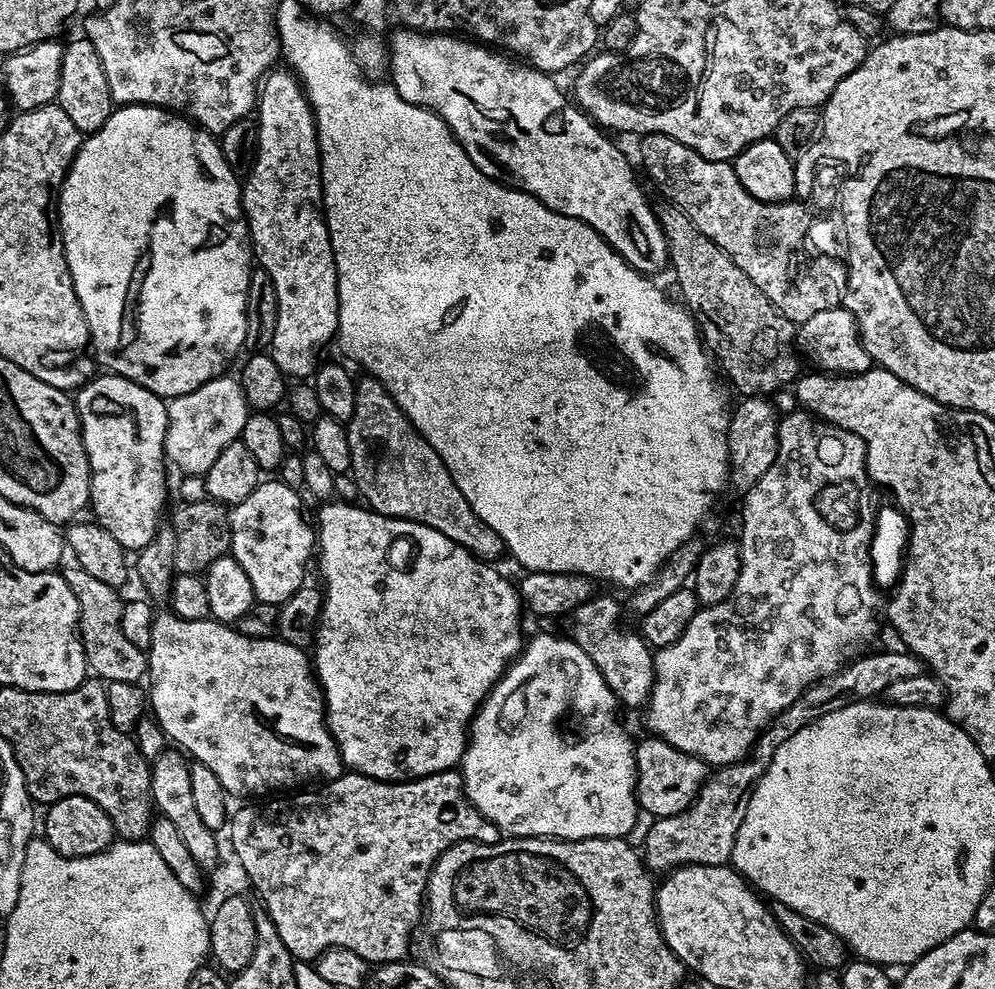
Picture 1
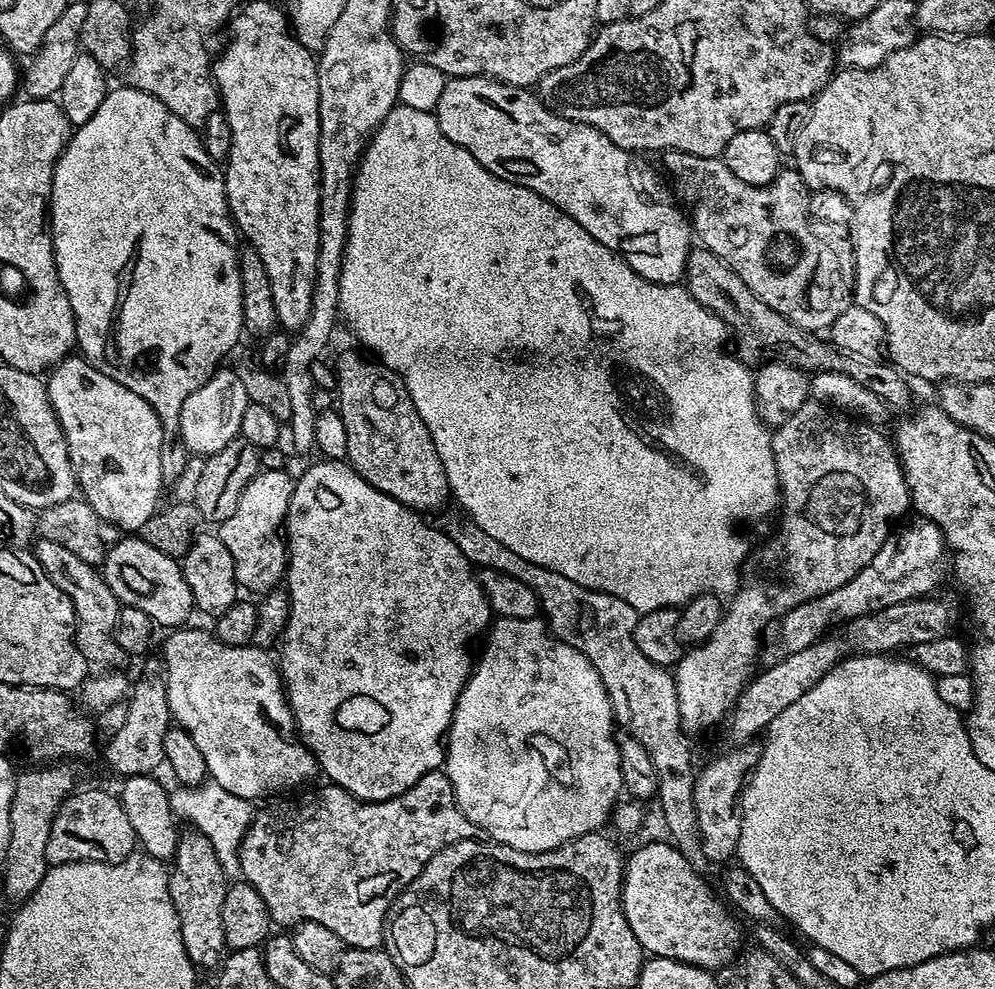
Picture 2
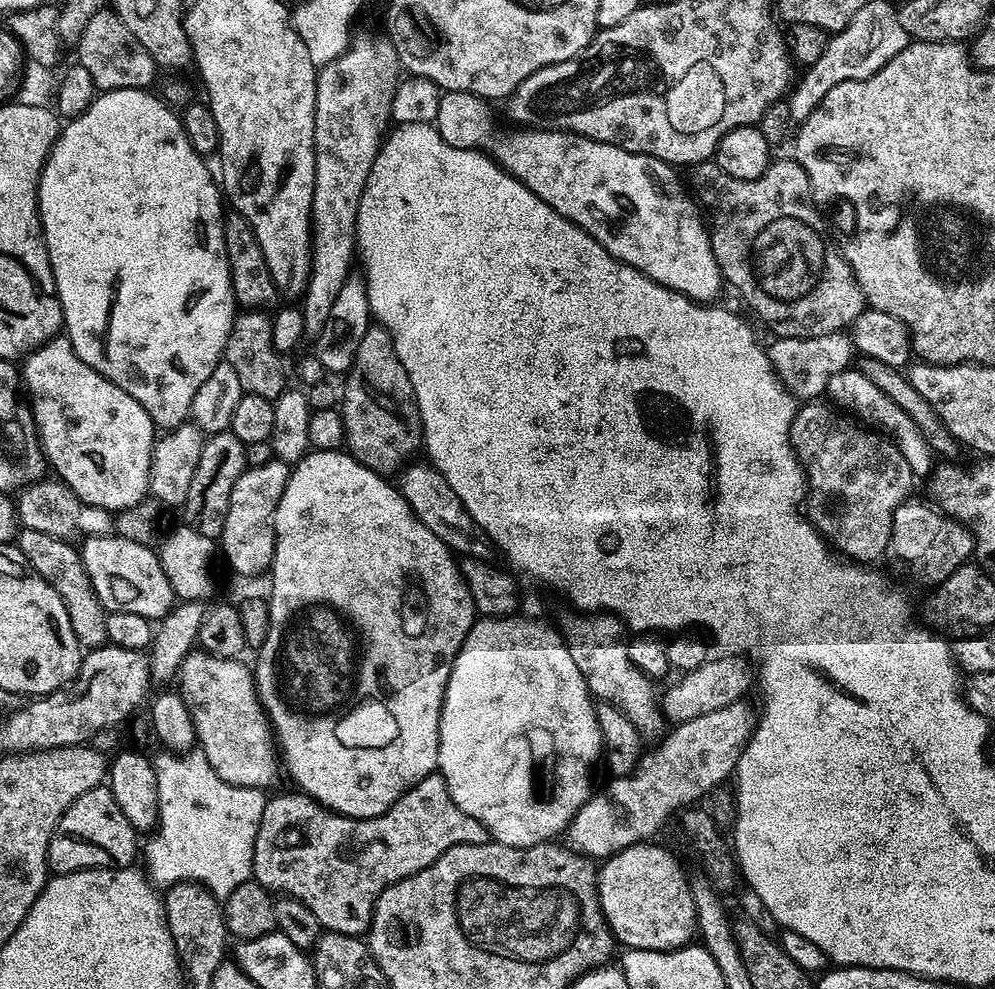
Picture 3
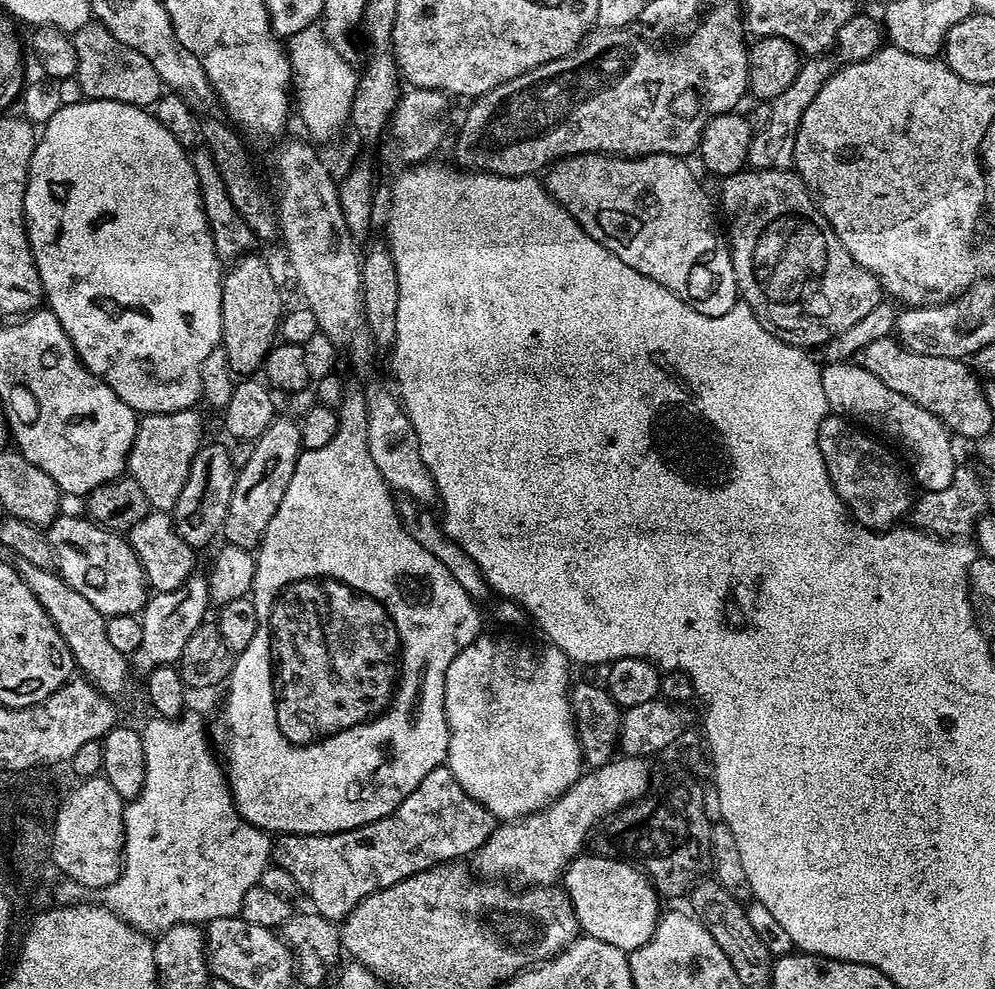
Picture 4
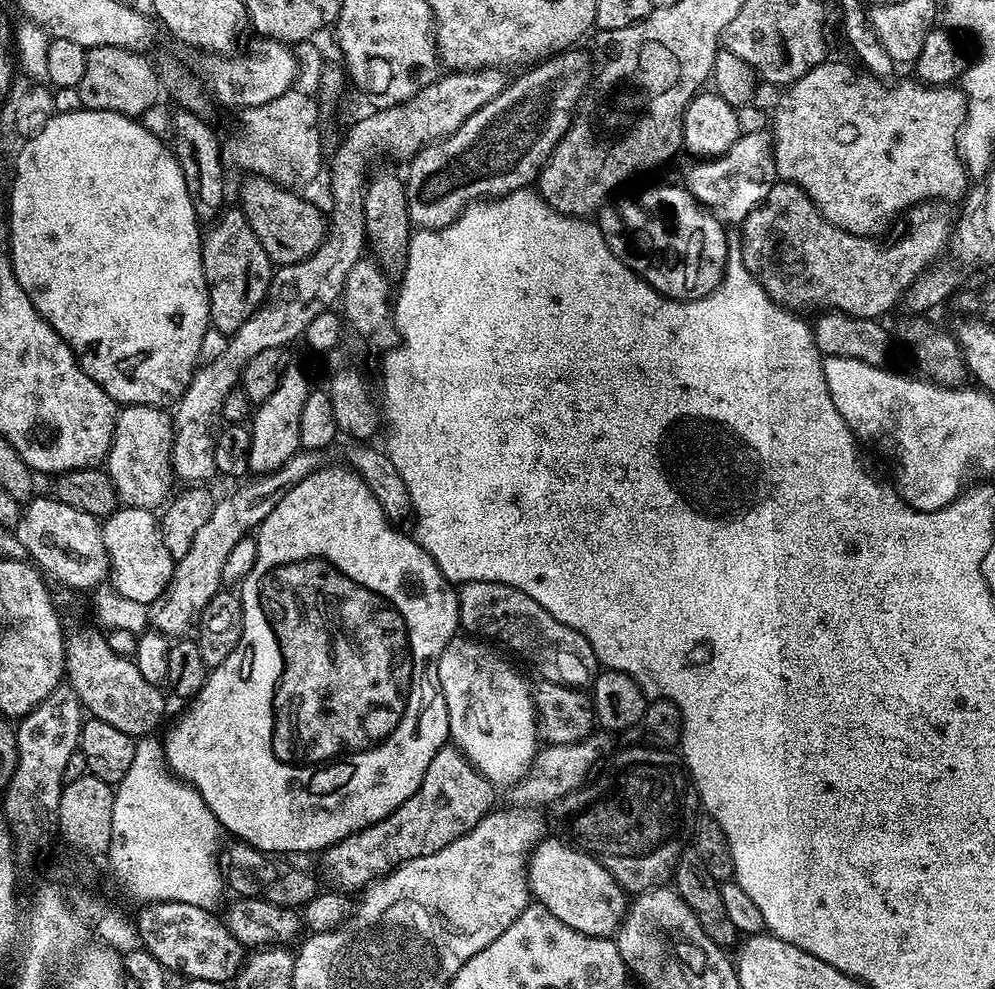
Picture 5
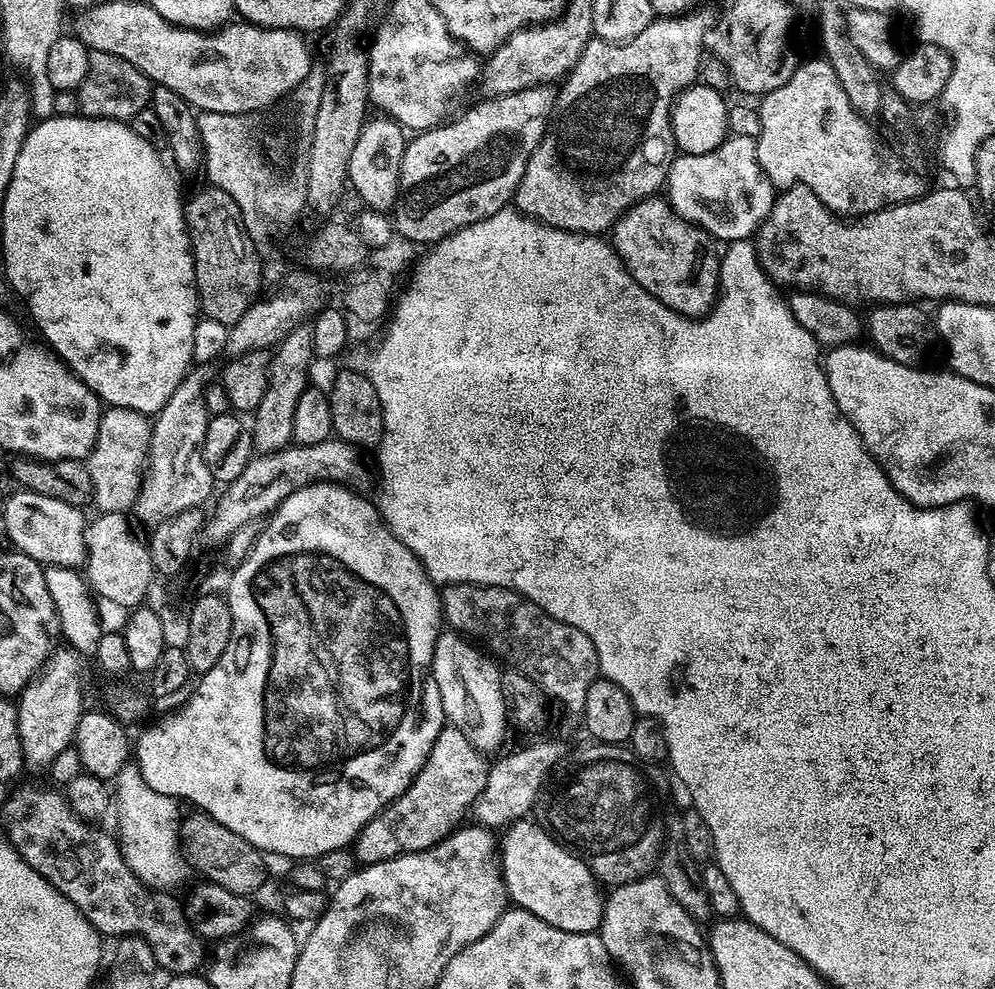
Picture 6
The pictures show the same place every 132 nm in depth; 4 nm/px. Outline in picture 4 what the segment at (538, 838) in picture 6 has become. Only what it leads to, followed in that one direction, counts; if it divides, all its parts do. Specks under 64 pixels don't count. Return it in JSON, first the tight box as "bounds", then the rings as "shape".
{"bounds":[562,854,662,952],"shape":[[[581,854],[569,864],[562,877],[562,887],[568,893],[574,906],[579,931],[586,936],[593,936],[610,946],[618,946],[623,952],[632,952],[640,948],[654,934],[656,923],[662,915],[662,897],[656,891],[651,880],[635,864],[621,858],[612,860],[608,856]]]}

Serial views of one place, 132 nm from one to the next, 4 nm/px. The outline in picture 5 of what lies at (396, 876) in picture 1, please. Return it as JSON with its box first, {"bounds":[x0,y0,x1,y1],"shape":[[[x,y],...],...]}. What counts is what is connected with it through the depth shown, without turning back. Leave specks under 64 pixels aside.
{"bounds":[319,747,497,890],"shape":[[[442,747],[438,754],[434,754],[434,762],[430,762],[426,778],[422,778],[422,786],[418,786],[414,795],[406,798],[398,810],[377,824],[325,848],[319,857],[320,868],[332,883],[329,885],[340,890],[363,890],[381,876],[394,871],[399,864],[434,854],[442,850],[442,846],[450,846],[450,842],[474,830],[474,826],[478,826],[478,822],[493,811],[497,803],[496,792],[494,785],[472,767],[459,748]]]}

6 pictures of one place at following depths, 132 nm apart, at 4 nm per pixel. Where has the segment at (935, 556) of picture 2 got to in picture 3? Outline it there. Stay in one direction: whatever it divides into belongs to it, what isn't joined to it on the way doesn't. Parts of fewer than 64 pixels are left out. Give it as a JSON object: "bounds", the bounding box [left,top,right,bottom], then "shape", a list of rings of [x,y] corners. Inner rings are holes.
{"bounds":[661,498,974,725],"shape":[[[909,498],[898,506],[898,510],[894,510],[890,552],[891,555],[896,555],[898,559],[905,560],[912,567],[912,572],[918,579],[925,580],[926,583],[932,584],[931,586],[939,586],[943,584],[946,578],[950,578],[950,574],[954,574],[954,570],[958,570],[958,566],[967,564],[973,559],[974,541],[972,532],[967,526],[958,520],[946,518],[939,507],[929,504],[919,504],[916,498]],[[720,654],[717,658],[710,658],[698,670],[692,670],[681,675],[664,694],[661,695],[661,713],[671,725],[688,722],[693,718],[710,714],[711,711],[720,710],[724,706],[739,703],[749,686],[750,678],[754,672],[748,669],[749,663],[734,654]]]}

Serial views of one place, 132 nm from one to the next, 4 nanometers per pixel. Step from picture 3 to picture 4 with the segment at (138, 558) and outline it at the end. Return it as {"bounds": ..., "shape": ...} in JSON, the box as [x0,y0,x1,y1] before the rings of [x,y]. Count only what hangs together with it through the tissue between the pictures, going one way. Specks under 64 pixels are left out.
{"bounds":[47,514,150,617],"shape":[[[61,514],[51,528],[47,529],[47,538],[52,543],[52,554],[55,567],[67,584],[74,586],[82,598],[90,601],[90,606],[98,610],[104,617],[136,616],[143,613],[144,605],[150,599],[150,585],[142,566],[138,562],[136,552],[131,543],[121,533],[110,532],[107,528],[100,528],[87,518],[79,520],[76,516]]]}

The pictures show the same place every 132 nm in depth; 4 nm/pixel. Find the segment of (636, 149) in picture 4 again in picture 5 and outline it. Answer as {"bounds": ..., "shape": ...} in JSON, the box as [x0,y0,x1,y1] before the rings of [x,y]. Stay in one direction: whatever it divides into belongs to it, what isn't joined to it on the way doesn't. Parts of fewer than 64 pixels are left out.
{"bounds":[406,50,593,229],"shape":[[[565,50],[529,67],[513,84],[512,81],[505,83],[498,98],[486,102],[482,110],[470,114],[470,118],[466,118],[466,122],[462,122],[462,126],[458,126],[451,136],[427,144],[418,155],[412,157],[407,165],[406,191],[408,213],[417,229],[444,228],[454,222],[469,204],[485,198],[505,196],[508,192],[516,192],[519,188],[528,188],[537,183],[540,169],[572,124],[574,109],[581,103],[586,92],[586,81],[593,71],[591,58],[584,52],[576,51],[580,50]]]}

